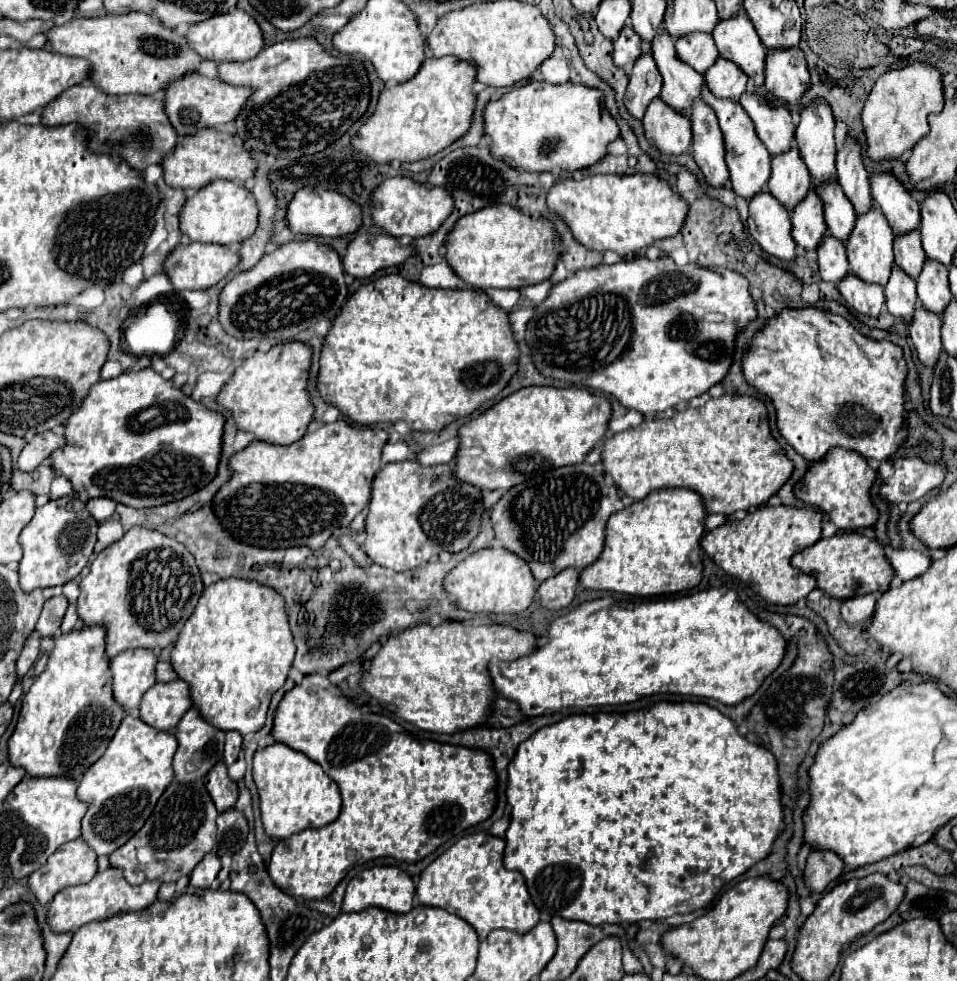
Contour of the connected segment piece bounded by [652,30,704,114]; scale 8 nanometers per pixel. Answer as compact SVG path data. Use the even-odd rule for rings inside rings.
M660 30L652 42L652 56L664 78L660 100L678 114L688 114L694 100L700 96L704 76L696 74L688 64L680 62L674 52L674 38Z

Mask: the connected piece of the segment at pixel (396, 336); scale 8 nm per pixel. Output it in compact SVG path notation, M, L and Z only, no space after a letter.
M400 274L380 276L372 282L362 284L348 300L344 302L340 314L334 318L332 328L324 336L322 352L320 352L320 370L318 370L318 394L324 402L336 406L342 414L346 414L356 424L380 424L380 422L406 422L410 430L440 430L456 418L462 418L474 412L484 400L494 398L512 378L518 364L518 346L510 330L508 312L496 308L484 292L472 288L456 288L456 290L440 290L440 288L426 288L416 282L404 280Z

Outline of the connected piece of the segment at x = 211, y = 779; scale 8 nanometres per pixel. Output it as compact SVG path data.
M218 762L206 774L204 784L206 784L206 790L208 790L210 798L212 798L212 802L216 804L216 810L218 812L224 812L224 810L232 810L234 808L234 804L238 800L238 786L236 786L236 782L230 780L224 762Z

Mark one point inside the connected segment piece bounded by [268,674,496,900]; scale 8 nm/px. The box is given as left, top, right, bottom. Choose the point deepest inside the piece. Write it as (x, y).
(402, 797)

